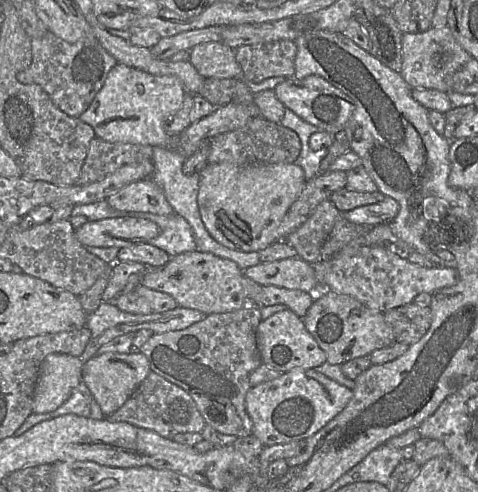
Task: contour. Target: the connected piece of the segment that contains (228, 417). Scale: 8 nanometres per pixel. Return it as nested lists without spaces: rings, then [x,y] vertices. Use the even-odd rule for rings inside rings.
[[[247,303],[236,311],[206,315],[203,320],[186,329],[154,334],[140,348],[140,352],[148,359],[152,372],[191,396],[206,424],[222,434],[245,437],[252,435],[253,430],[252,420],[245,407],[246,394],[252,387],[249,376],[262,363],[257,343],[260,322],[260,307]]]

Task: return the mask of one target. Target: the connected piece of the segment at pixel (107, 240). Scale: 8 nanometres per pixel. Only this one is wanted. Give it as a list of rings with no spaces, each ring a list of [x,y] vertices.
[[[136,216],[106,218],[87,221],[75,230],[77,240],[84,247],[123,248],[139,243],[148,243],[159,235],[154,222]]]

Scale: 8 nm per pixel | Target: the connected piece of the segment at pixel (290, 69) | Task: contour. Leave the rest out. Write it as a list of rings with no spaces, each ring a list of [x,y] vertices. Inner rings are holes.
[[[277,40],[244,45],[235,49],[242,76],[253,83],[272,77],[293,77],[297,46],[294,41]]]

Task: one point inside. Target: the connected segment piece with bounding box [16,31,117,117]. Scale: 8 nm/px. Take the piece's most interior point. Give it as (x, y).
(71, 74)

